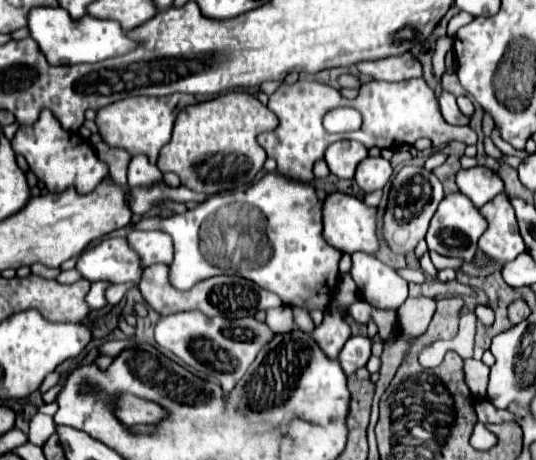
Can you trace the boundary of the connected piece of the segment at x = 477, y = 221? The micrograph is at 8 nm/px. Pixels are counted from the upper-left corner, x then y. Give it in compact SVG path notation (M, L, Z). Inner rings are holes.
M453 193L441 201L441 205L429 225L425 241L427 241L429 251L437 251L439 255L457 257L457 259L471 263L471 259L477 253L477 241L485 233L485 229L487 229L487 221L479 213L479 209L463 193Z

